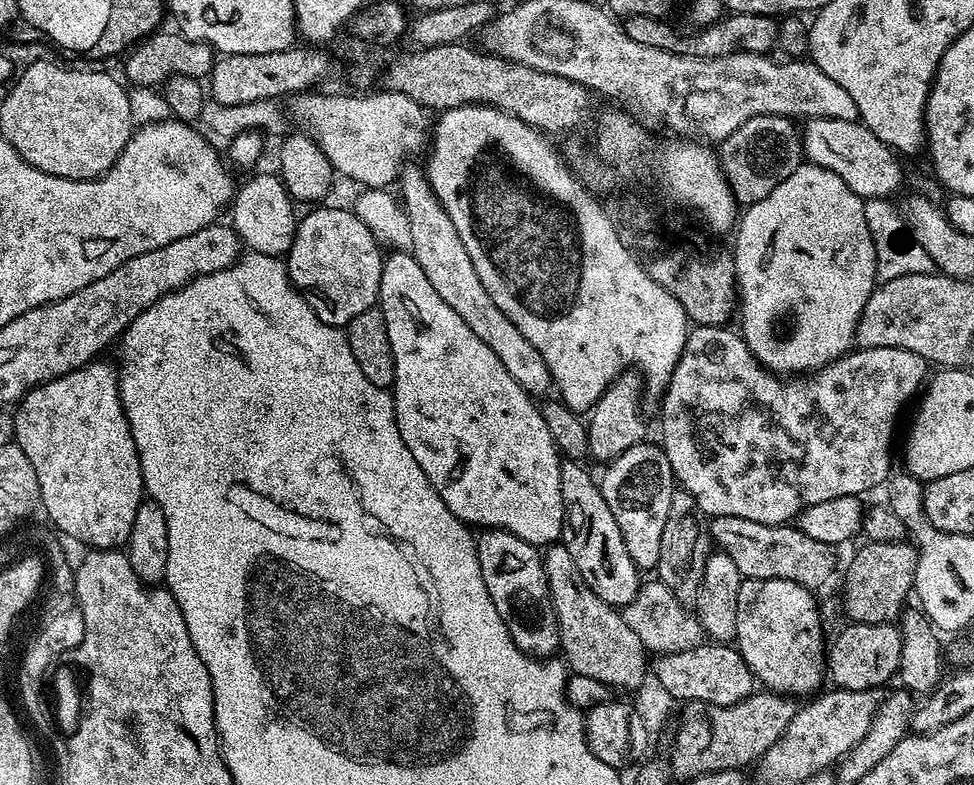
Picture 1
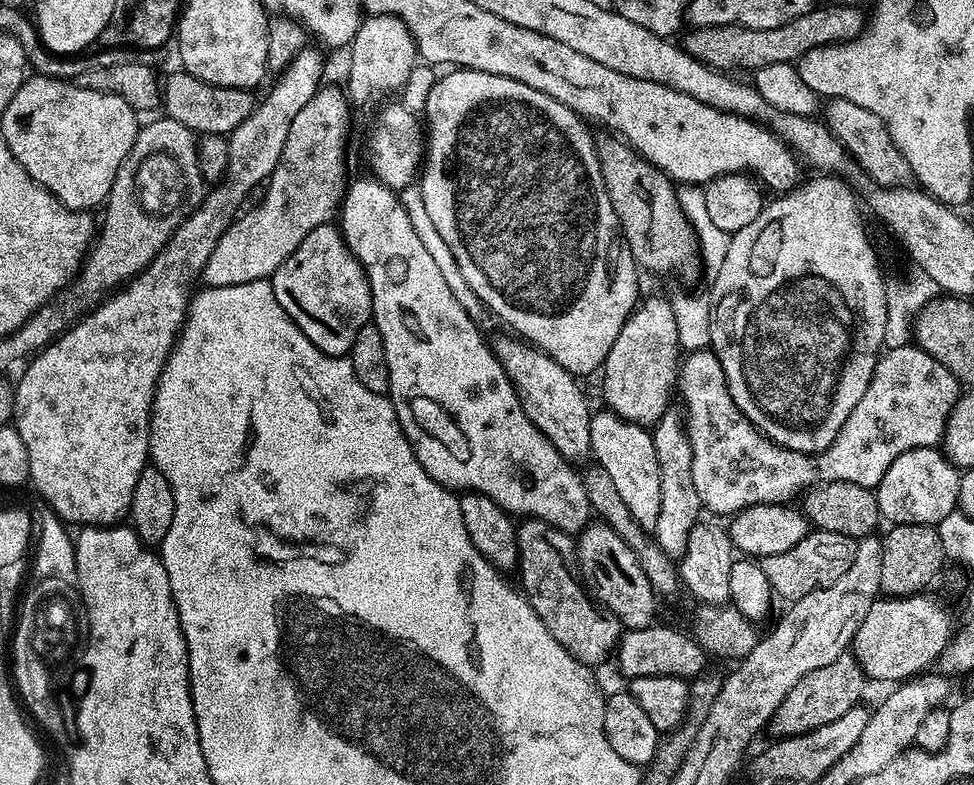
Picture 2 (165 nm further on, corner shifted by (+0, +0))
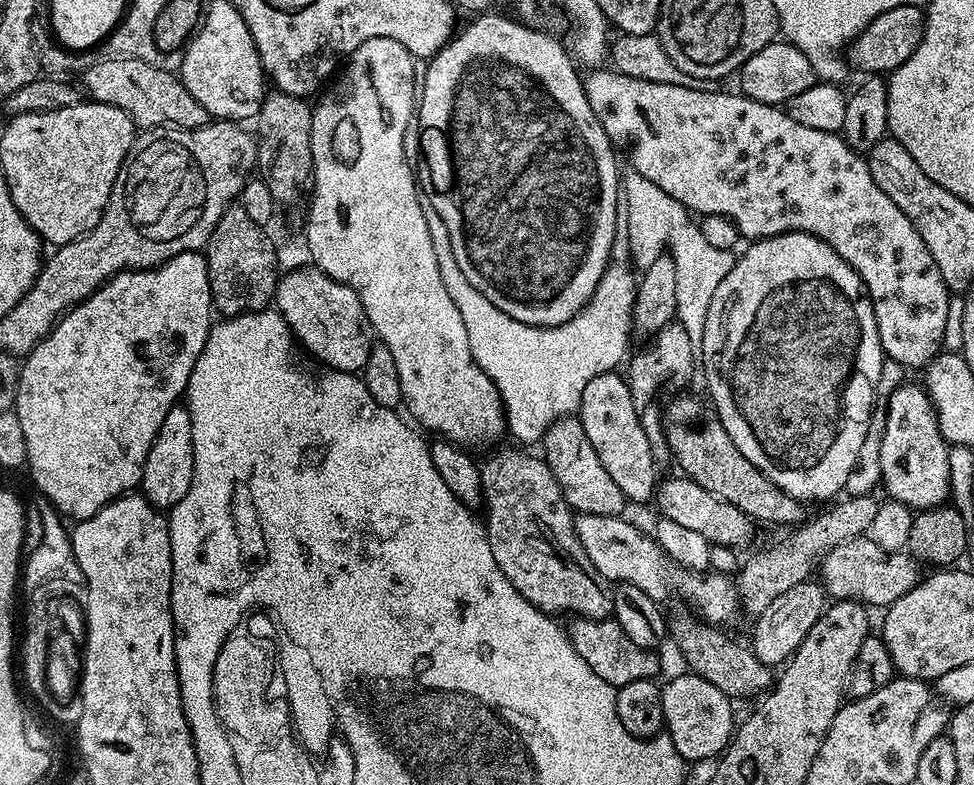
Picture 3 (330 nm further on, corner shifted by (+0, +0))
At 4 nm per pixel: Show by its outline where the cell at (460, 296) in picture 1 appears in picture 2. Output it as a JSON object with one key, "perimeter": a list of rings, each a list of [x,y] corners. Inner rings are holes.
{"perimeter":[[[513,340],[504,341],[497,355],[504,372],[518,394],[523,413],[542,431],[542,434],[565,460],[572,464],[588,458],[590,448],[590,410],[586,396],[580,388],[577,377],[572,376],[564,367],[558,366],[544,352],[535,350],[527,343]]]}

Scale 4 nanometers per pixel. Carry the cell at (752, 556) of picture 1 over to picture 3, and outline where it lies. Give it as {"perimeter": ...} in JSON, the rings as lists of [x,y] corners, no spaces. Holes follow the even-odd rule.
{"perimeter":[[[867,535],[855,540],[843,540],[834,545],[821,559],[818,576],[824,585],[825,593],[833,601],[859,600],[873,609],[887,610],[902,594],[914,590],[922,579],[921,565],[915,556],[904,550],[889,550],[885,545],[876,544]]]}

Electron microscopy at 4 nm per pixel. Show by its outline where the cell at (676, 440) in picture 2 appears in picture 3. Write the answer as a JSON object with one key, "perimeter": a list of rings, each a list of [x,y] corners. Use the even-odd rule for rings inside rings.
{"perimeter":[[[673,322],[665,326],[662,330],[658,330],[656,335],[647,341],[648,344],[636,357],[633,355],[627,361],[626,379],[628,389],[630,390],[630,398],[634,398],[634,410],[640,416],[642,422],[642,430],[646,430],[646,442],[650,442],[650,450],[656,455],[657,461],[664,462],[669,459],[668,439],[664,433],[664,421],[662,419],[661,405],[656,405],[656,395],[659,394],[660,388],[680,388],[676,390],[684,390],[688,383],[692,380],[692,375],[698,372],[698,357],[694,354],[694,350],[690,346],[690,338],[686,335],[686,330],[682,330],[682,326],[678,322]]]}

